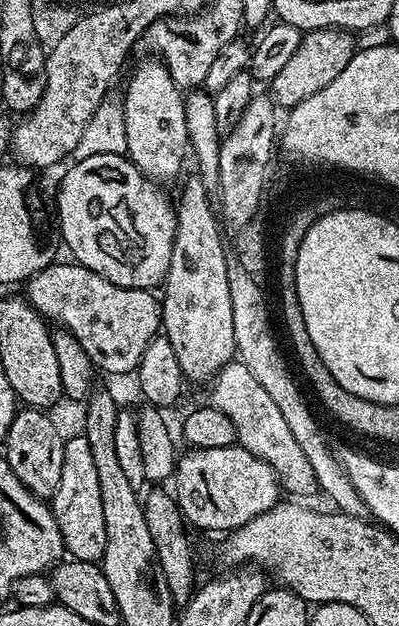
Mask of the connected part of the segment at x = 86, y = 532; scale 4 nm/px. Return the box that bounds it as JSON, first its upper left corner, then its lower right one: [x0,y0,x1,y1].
[49,434,105,561]

